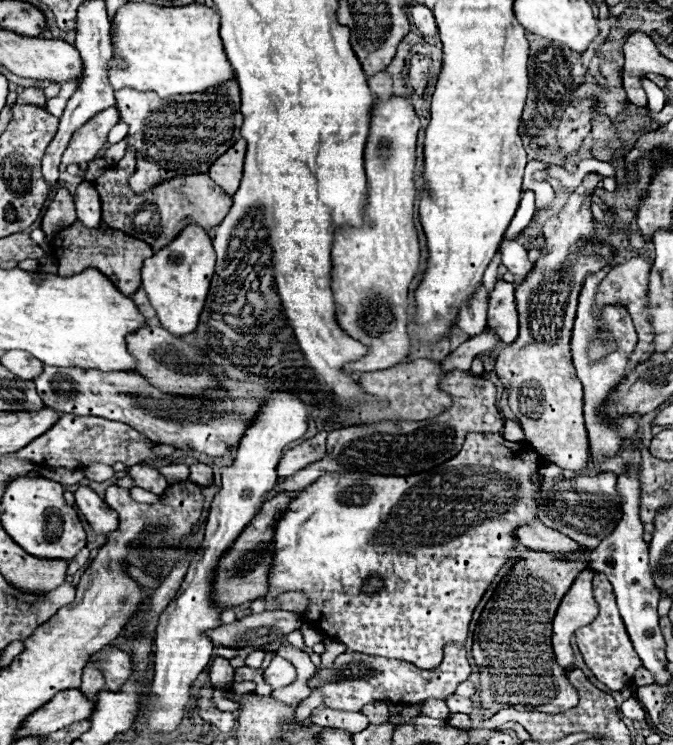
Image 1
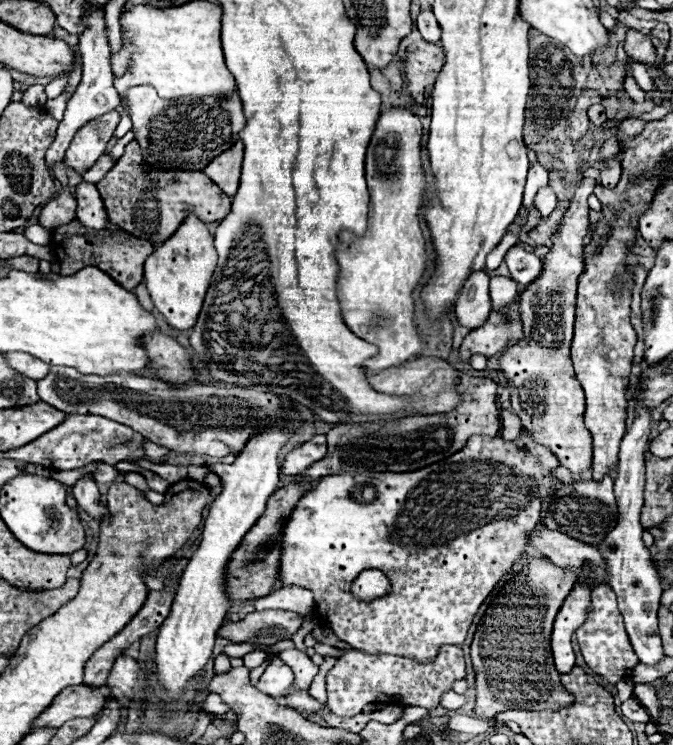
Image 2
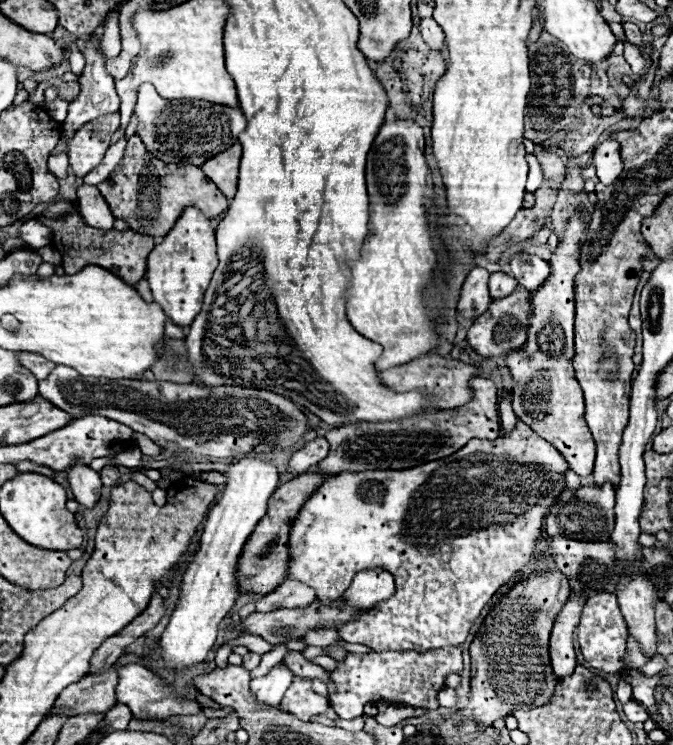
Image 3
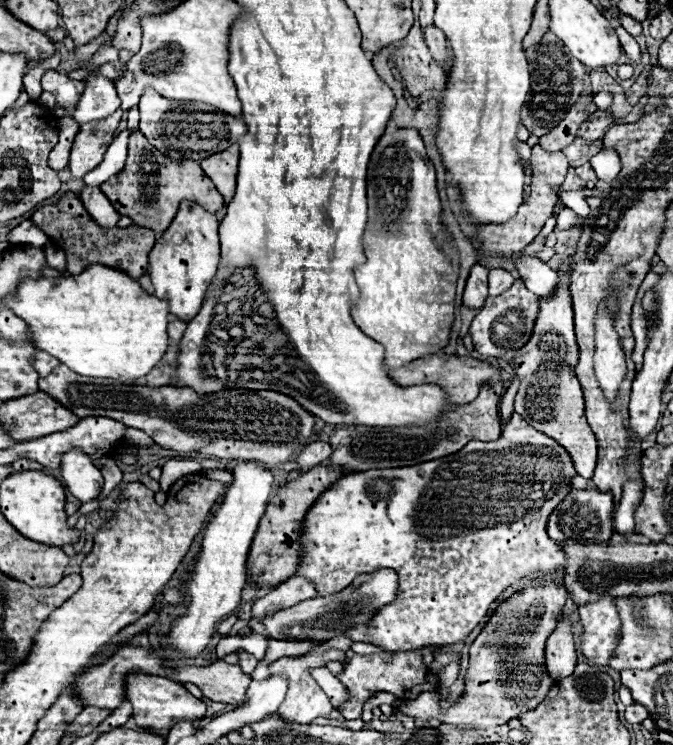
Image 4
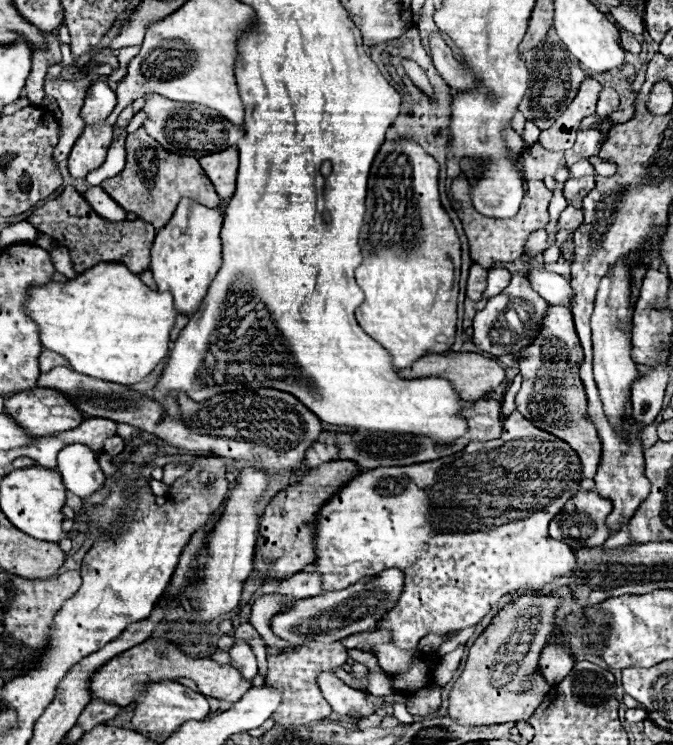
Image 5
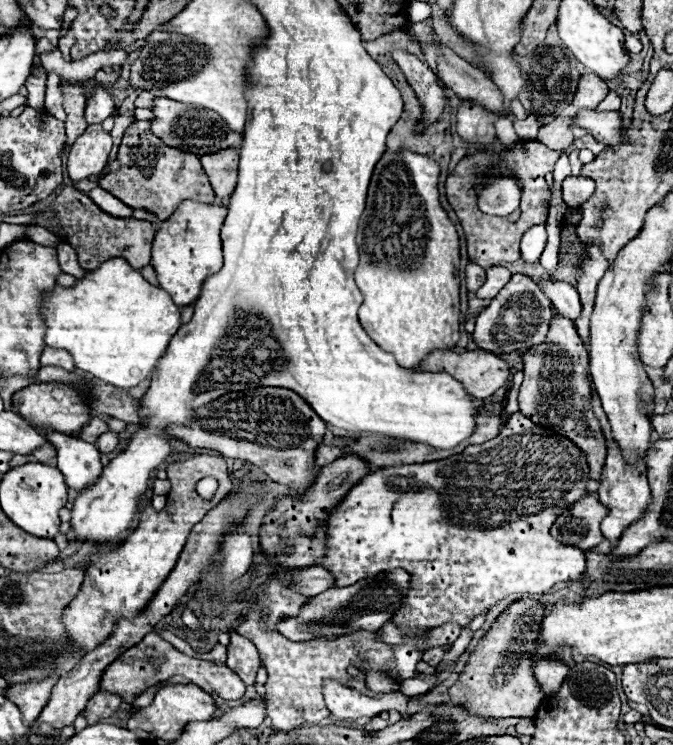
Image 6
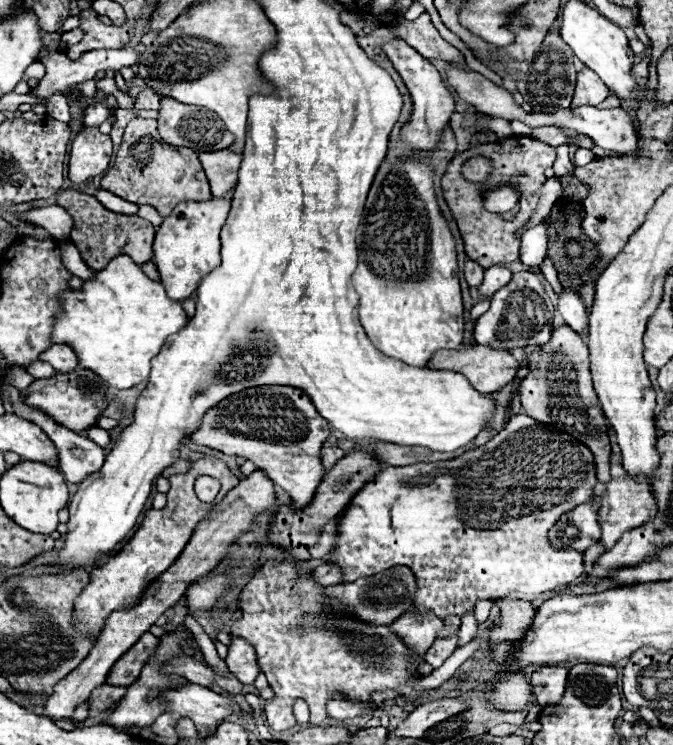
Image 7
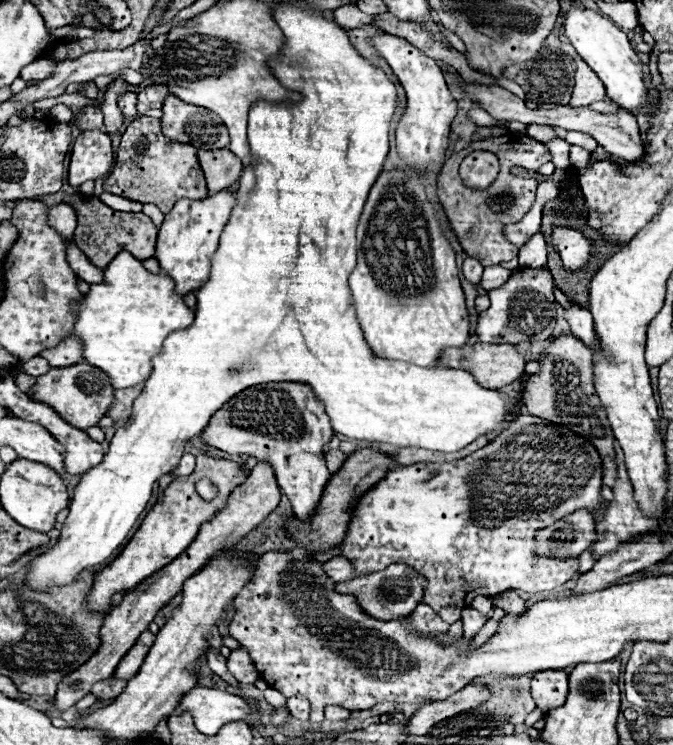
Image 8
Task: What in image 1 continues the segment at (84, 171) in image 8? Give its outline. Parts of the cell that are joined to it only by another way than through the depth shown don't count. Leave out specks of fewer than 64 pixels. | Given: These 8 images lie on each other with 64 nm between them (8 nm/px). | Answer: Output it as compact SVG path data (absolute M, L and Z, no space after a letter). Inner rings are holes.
M116 106L106 108L104 112L98 112L88 120L88 124L80 126L74 134L72 140L68 142L68 148L64 150L62 156L62 166L68 164L86 164L96 158L98 150L106 144L106 136L112 126L118 124L118 110Z

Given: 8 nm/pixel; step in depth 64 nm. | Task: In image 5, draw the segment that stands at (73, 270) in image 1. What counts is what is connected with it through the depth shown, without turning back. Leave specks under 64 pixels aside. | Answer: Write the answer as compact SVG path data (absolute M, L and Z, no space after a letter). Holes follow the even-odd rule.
M66 186L66 190L52 202L46 202L44 206L36 208L28 222L32 226L36 226L40 232L52 236L56 240L58 246L66 246L74 264L74 272L82 274L88 268L100 264L100 262L120 262L124 266L128 266L130 272L140 274L144 270L148 270L150 264L150 248L156 236L154 226L142 222L142 220L122 220L122 222L108 222L104 218L100 218L96 212L92 212L92 208L88 206L88 202L82 198L82 194L78 194L72 186Z

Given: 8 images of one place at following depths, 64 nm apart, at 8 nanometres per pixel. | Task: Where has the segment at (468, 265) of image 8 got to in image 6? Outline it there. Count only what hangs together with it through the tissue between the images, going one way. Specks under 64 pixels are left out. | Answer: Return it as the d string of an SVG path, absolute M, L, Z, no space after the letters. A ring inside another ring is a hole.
M470 262L465 269L465 281L468 284L468 290L470 292L474 292L476 294L476 290L484 284L484 274L486 274L486 270L484 268L480 268L480 266L476 266L474 262Z

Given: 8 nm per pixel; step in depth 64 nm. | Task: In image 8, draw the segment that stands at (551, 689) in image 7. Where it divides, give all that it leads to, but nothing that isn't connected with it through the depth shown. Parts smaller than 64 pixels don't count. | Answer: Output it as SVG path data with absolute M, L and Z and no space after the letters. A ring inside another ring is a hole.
M564 670L536 672L532 676L532 698L542 712L558 708L566 702L568 674Z

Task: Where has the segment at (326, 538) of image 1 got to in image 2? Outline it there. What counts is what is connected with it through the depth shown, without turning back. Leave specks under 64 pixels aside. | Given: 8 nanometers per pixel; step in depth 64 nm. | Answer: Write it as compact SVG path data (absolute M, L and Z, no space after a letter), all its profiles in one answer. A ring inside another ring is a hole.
M522 430L522 436L516 440L504 440L500 436L490 438L490 436L470 436L466 446L456 452L454 456L450 456L448 460L442 460L438 464L432 464L428 468L422 468L418 472L406 472L406 474L396 474L396 472L354 472L352 474L344 474L344 476L324 476L324 480L318 480L316 486L312 488L312 492L308 492L308 496L304 496L304 500L300 500L300 504L296 504L296 512L292 512L292 516L288 518L286 526L284 526L284 536L282 536L282 548L284 548L284 556L280 562L280 572L278 572L278 582L282 586L302 586L302 588L310 588L314 592L314 614L318 618L322 618L322 622L346 644L350 644L354 650L360 652L368 652L368 654L398 654L404 658L414 658L422 664L432 662L440 648L446 644L456 644L460 646L468 634L468 628L472 624L474 614L478 612L480 604L486 600L486 596L492 592L492 588L498 584L498 580L512 568L514 560L518 560L524 552L526 546L526 534L530 530L534 530L534 526L540 522L540 510L542 510L542 498L548 496L548 490L552 490L552 486L560 486L560 482L550 474L552 468L558 468L558 460L552 452L548 452L548 448L536 444L532 440L532 436ZM364 570L382 570L392 584L392 590L382 596L376 598L372 602L362 602L356 600L350 592L352 582L356 580L356 576L360 576L360 572Z

